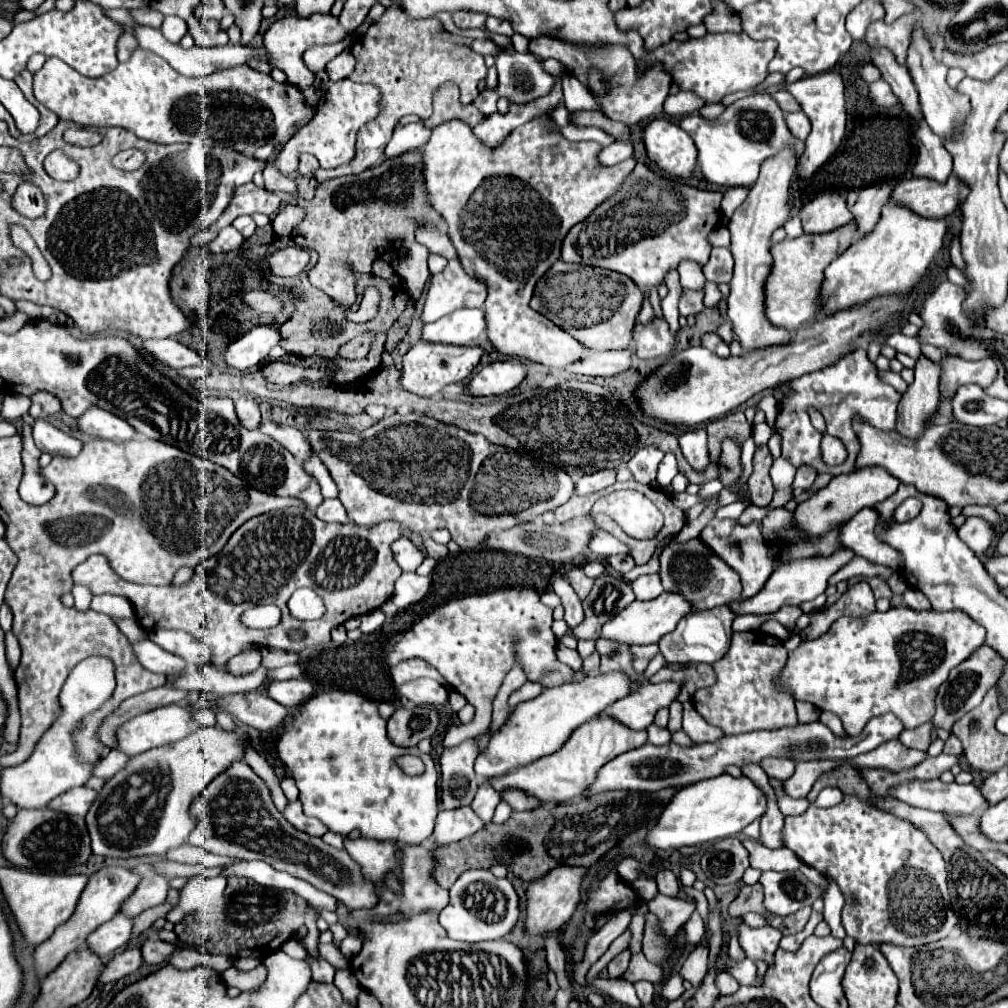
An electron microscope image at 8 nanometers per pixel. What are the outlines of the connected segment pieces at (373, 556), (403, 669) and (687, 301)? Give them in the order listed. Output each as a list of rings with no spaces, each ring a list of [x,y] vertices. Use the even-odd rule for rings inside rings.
[[[290,506],[286,510],[274,510],[274,512],[266,512],[260,516],[250,518],[248,522],[244,522],[228,540],[228,544],[212,558],[206,558],[194,572],[192,578],[200,578],[200,582],[192,582],[192,586],[188,586],[188,590],[184,590],[182,586],[176,584],[168,584],[166,586],[153,586],[134,584],[128,582],[124,578],[120,578],[108,564],[106,556],[90,556],[88,560],[84,560],[82,564],[78,564],[72,570],[72,578],[74,584],[86,586],[92,594],[118,594],[124,596],[132,602],[132,606],[136,608],[136,618],[138,624],[144,626],[146,630],[154,630],[154,628],[178,628],[184,630],[184,626],[188,626],[186,630],[200,638],[204,644],[210,646],[212,656],[216,660],[216,666],[224,666],[232,656],[240,654],[242,648],[246,644],[250,646],[266,646],[266,648],[280,648],[286,652],[302,652],[306,646],[310,644],[318,644],[318,642],[328,642],[330,630],[334,626],[344,624],[348,618],[354,616],[362,616],[366,612],[372,612],[376,608],[380,608],[386,600],[392,598],[394,592],[394,582],[398,580],[398,576],[402,574],[400,566],[396,564],[390,544],[400,538],[402,526],[398,522],[380,522],[376,526],[364,528],[364,526],[356,526],[352,522],[348,524],[328,524],[318,520],[308,508],[304,506]],[[300,586],[308,586],[314,592],[320,592],[320,598],[326,604],[326,612],[322,618],[314,620],[314,622],[302,622],[290,616],[286,602],[292,596],[292,592]],[[252,604],[276,604],[282,610],[282,622],[276,628],[270,630],[250,630],[246,626],[240,624],[240,614],[250,608]],[[292,630],[300,630],[304,632],[304,638],[300,642],[290,638]]]
[[[408,660],[408,662],[400,662],[400,666],[394,666],[392,668],[392,680],[400,686],[400,684],[406,684],[406,682],[410,682],[410,680],[416,680],[416,678],[434,678],[434,680],[438,680],[438,682],[442,682],[442,684],[448,684],[446,680],[444,680],[444,676],[434,668],[434,666],[430,666],[428,662],[424,662],[424,660]]]
[[[682,290],[680,296],[680,314],[682,316],[696,316],[704,308],[704,290]]]

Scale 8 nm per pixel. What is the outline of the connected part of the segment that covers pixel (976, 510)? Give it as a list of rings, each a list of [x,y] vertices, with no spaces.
[[[966,506],[962,509],[961,513],[966,517],[979,516],[991,523],[1002,524],[1002,522],[1004,522],[1004,520],[1000,518],[1000,514],[998,514],[998,512],[990,506]]]

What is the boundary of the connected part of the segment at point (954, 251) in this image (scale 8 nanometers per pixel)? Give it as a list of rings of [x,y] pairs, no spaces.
[[[954,236],[952,242],[950,242],[950,260],[952,260],[952,264],[954,264],[958,270],[964,272],[966,262],[964,262],[964,258],[962,258],[962,252],[960,252],[960,238],[958,238],[958,236]]]

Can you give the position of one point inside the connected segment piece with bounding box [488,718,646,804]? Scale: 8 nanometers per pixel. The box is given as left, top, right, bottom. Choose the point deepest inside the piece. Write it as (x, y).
(566, 774)

